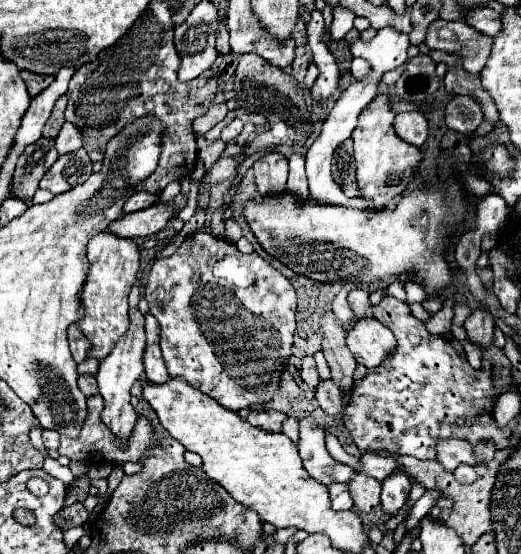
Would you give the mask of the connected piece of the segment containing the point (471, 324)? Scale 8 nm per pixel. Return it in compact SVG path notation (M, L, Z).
M474 309L470 317L464 321L464 327L468 331L468 339L472 343L478 343L482 347L488 347L494 339L494 317L488 309Z

